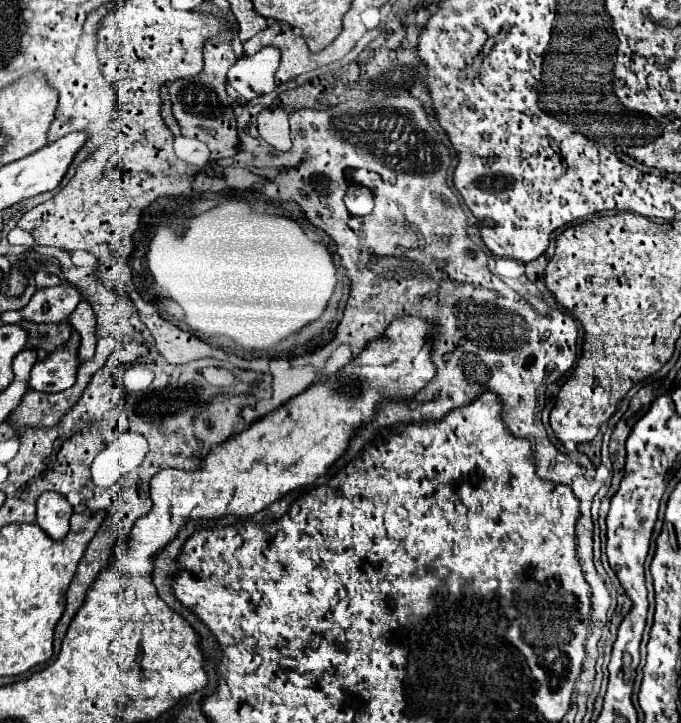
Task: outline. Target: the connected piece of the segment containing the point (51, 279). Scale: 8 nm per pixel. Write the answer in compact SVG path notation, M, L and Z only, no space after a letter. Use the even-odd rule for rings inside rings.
M43 271L36 272L34 280L36 280L36 286L38 288L46 288L46 286L60 284L60 278L58 276Z

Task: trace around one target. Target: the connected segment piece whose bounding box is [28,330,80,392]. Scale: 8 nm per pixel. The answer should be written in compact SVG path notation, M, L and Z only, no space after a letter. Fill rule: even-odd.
M74 330L66 345L50 354L48 362L38 362L28 380L28 388L36 392L62 392L76 382L80 334Z

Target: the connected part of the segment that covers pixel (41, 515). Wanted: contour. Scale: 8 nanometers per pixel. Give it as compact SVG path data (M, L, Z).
M44 492L36 500L36 524L54 540L62 540L70 528L70 502L58 492Z

